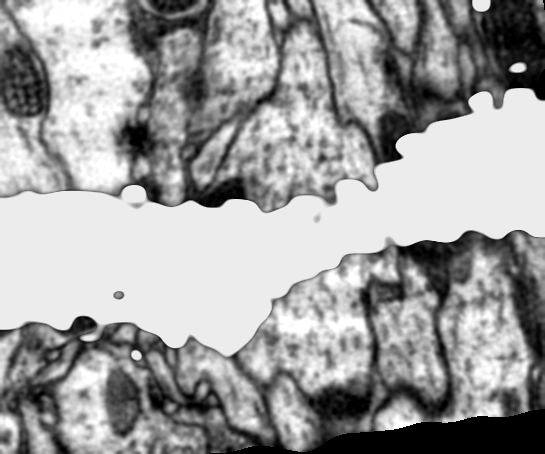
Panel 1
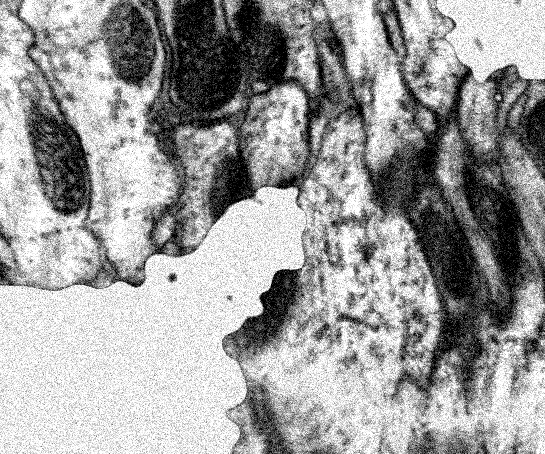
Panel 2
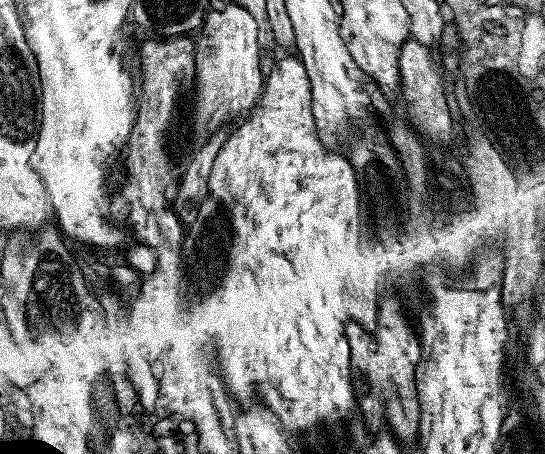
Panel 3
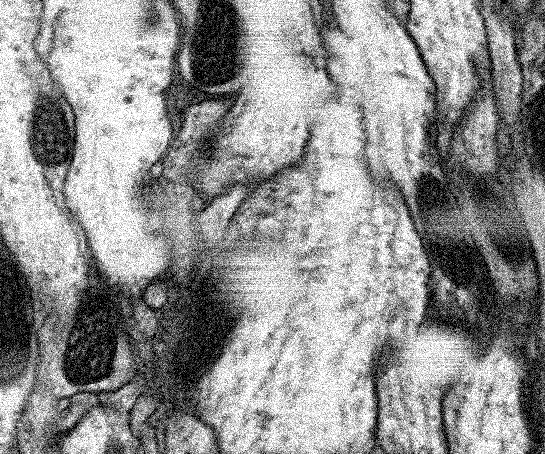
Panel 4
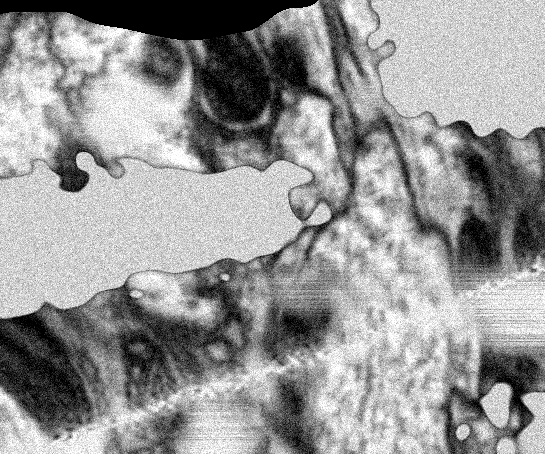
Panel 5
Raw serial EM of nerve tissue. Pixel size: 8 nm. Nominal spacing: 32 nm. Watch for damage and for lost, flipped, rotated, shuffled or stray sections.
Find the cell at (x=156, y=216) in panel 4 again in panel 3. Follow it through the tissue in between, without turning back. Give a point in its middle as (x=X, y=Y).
(x=121, y=208)

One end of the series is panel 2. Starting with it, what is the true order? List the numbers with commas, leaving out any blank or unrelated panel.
2, 3, 5, 1, 4

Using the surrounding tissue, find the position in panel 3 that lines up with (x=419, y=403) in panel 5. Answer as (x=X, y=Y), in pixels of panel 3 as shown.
(x=318, y=330)

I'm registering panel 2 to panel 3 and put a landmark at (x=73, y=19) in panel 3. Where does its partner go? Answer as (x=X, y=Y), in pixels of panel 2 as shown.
(x=106, y=91)

